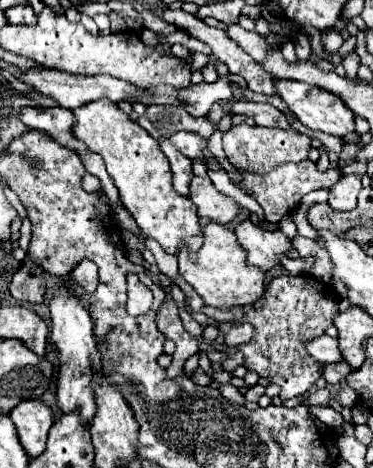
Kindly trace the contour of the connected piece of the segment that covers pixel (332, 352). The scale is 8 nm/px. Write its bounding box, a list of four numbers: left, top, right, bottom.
[306,334,342,364]

